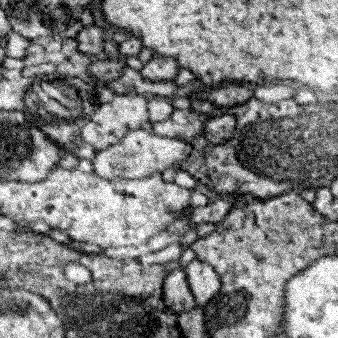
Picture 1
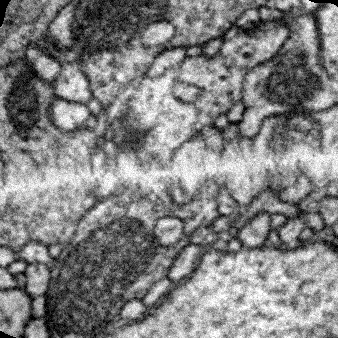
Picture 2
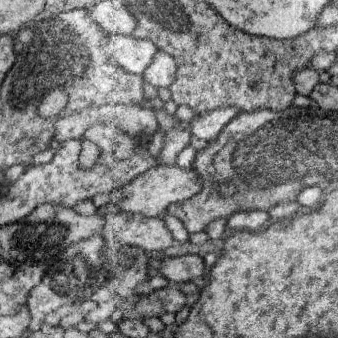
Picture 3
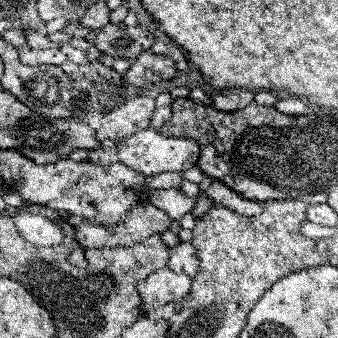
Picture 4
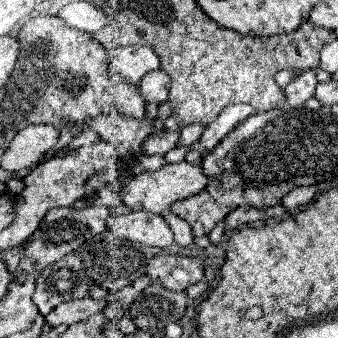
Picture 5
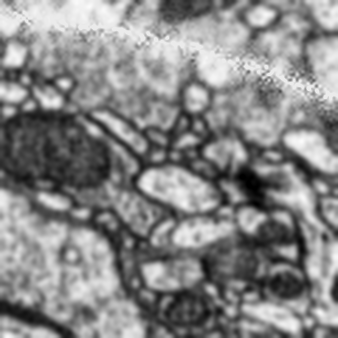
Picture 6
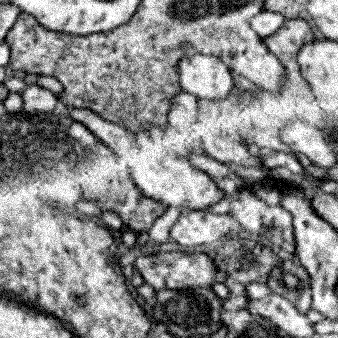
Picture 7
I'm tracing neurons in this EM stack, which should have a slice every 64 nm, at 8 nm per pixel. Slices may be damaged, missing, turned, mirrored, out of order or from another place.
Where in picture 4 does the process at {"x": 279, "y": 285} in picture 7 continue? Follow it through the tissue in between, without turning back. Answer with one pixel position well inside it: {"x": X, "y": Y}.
{"x": 45, "y": 89}

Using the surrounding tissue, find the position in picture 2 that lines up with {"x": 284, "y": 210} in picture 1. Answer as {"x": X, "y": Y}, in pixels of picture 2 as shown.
{"x": 65, "y": 216}

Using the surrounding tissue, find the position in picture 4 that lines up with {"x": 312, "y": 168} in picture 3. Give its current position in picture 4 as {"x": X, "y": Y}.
{"x": 308, "y": 132}

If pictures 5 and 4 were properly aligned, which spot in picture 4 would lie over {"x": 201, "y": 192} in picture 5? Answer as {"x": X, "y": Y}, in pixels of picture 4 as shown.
{"x": 195, "y": 138}

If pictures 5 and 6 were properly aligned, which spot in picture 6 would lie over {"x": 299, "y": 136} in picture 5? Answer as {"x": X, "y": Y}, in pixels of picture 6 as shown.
{"x": 46, "y": 139}

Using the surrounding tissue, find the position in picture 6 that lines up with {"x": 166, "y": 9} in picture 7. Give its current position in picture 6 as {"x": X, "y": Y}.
{"x": 166, "y": 6}

